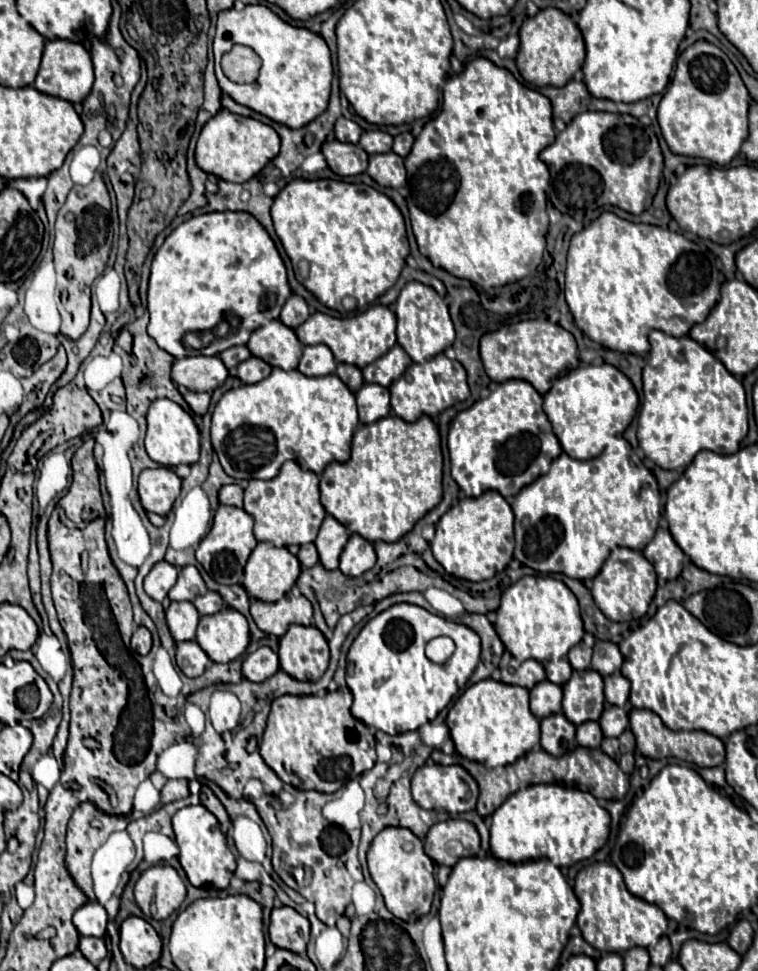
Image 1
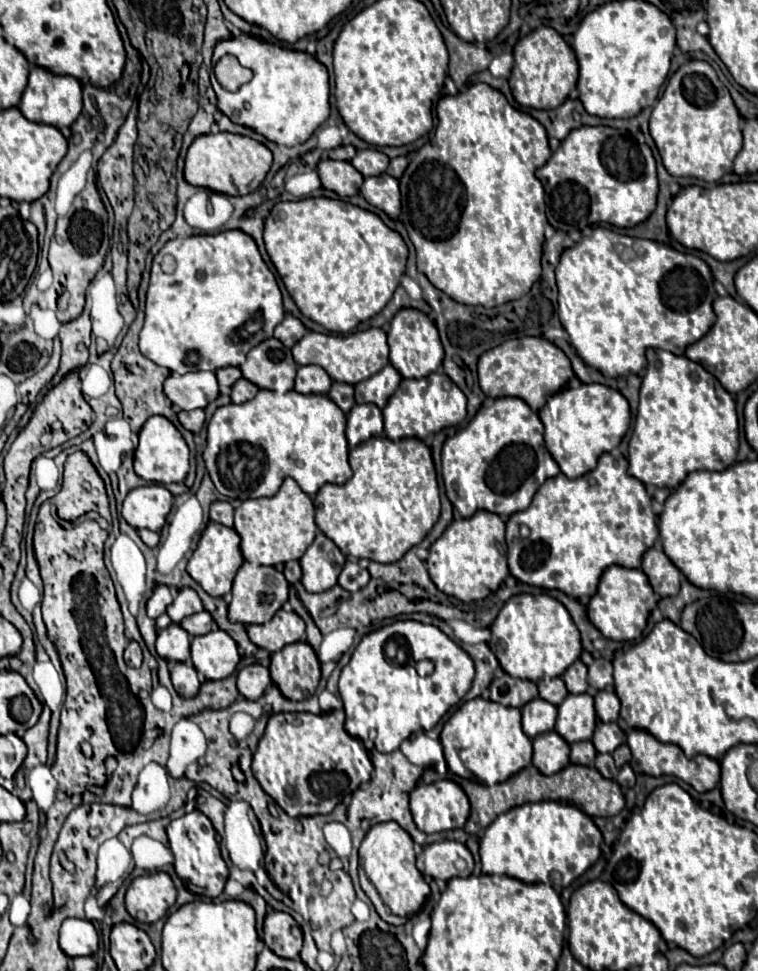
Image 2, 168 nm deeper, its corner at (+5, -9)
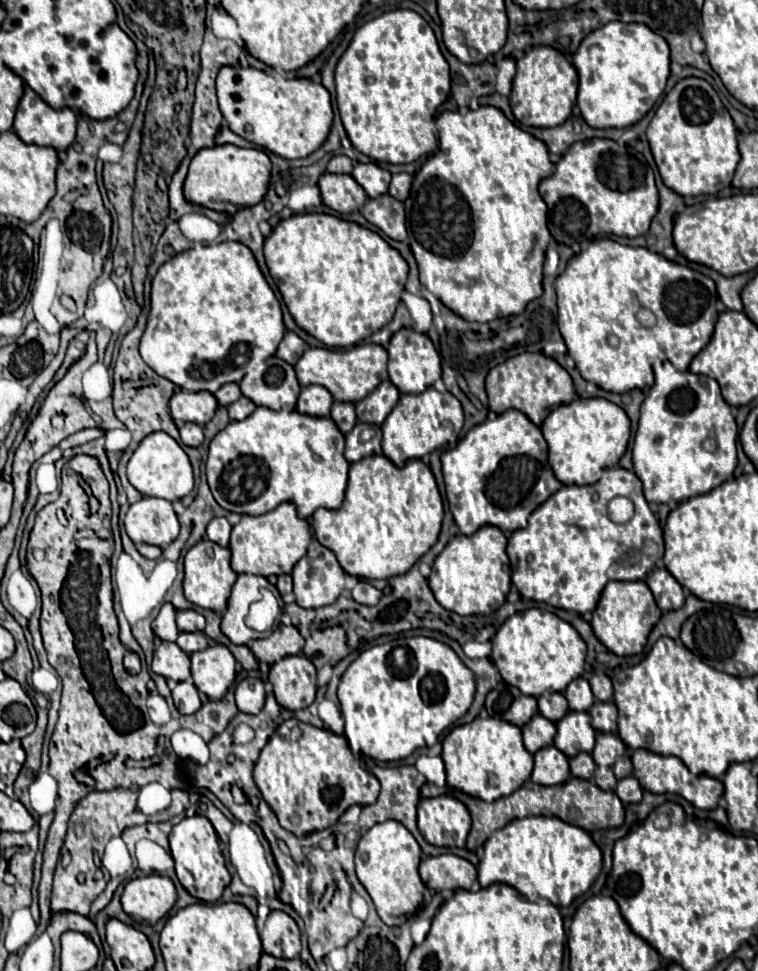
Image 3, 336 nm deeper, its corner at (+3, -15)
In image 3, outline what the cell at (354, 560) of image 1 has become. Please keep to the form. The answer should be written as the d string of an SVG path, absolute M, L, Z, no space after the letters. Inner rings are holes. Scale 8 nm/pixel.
M357 580L355 588L351 590L351 596L353 596L353 600L359 602L359 604L373 606L373 604L379 602L381 592L379 592L371 582L367 582L367 580Z

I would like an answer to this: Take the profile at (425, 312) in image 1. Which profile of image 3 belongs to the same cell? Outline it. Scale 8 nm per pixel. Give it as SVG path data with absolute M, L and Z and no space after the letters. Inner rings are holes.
M401 328L393 334L389 344L389 378L399 388L399 392L423 392L437 378L441 378L441 356L435 350L427 334L421 334L413 328Z

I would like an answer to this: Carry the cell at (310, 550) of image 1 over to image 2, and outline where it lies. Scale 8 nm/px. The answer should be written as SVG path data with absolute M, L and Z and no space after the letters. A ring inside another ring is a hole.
M297 560L287 562L287 564L285 564L283 574L285 574L285 578L287 578L287 582L289 582L289 584L299 582L299 580L301 580L301 566L299 566L299 562L297 562Z

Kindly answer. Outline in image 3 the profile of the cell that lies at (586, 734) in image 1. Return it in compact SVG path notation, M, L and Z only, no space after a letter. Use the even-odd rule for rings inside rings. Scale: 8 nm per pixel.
M579 752L577 756L573 756L569 760L569 764L571 764L571 774L579 776L583 780L589 780L595 770L595 762L593 762L591 754L587 754L587 752Z

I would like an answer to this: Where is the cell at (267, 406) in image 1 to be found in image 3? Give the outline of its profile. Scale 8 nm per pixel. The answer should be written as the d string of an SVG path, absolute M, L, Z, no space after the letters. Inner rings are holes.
M259 406L245 420L233 420L215 434L209 444L207 482L219 506L229 512L259 516L271 512L281 502L291 500L297 504L299 516L309 518L317 508L339 508L339 504L343 502L349 470L349 462L343 456L343 448L345 438L331 418L307 416L297 410L277 412Z

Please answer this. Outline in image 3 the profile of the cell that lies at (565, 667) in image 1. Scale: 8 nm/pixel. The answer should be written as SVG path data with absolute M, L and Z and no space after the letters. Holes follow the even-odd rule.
M545 692L537 700L539 700L539 712L553 722L559 722L569 710L567 698L561 692Z

